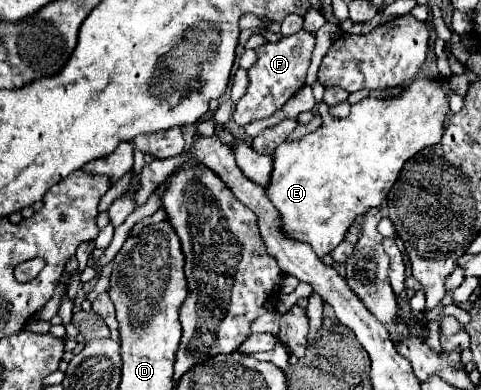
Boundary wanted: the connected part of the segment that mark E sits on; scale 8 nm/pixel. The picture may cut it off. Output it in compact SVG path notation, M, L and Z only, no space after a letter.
M433 75L411 81L397 97L391 99L365 97L363 101L351 105L351 113L345 119L332 117L327 111L328 106L320 102L319 114L323 120L321 127L297 141L281 143L273 153L275 163L267 197L271 203L275 203L277 211L283 217L283 231L291 239L309 243L319 257L331 253L331 249L343 241L347 227L355 217L363 215L363 211L371 207L381 205L381 201L397 181L403 165L421 149L437 145L441 141L445 119L449 115L451 93L455 91L447 85L447 79Z

